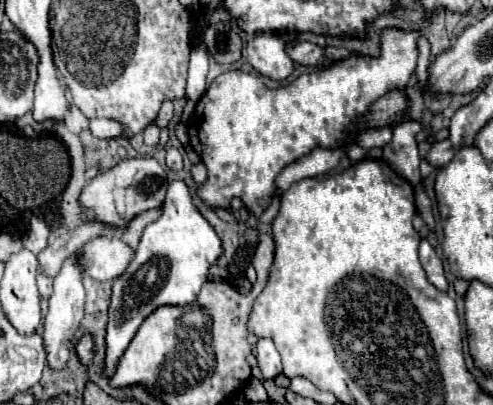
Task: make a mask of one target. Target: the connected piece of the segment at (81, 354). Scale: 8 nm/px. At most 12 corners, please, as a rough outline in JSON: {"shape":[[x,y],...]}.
{"shape":[[84,338],[76,344],[78,358],[84,364],[92,360],[92,338]]}

